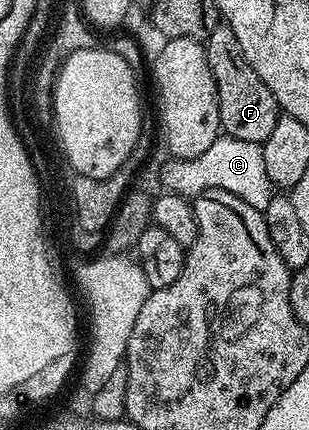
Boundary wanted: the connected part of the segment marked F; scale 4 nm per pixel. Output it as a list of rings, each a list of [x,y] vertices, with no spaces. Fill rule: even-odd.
[[[216,23],[203,45],[218,90],[218,110],[223,135],[242,138],[242,142],[263,144],[266,138],[270,138],[270,134],[274,134],[274,126],[282,115],[279,102],[274,94],[270,94],[266,82],[262,82],[262,78],[258,78],[258,74],[254,74],[252,67],[244,61],[238,38],[234,38],[234,30],[230,30],[228,24]]]

